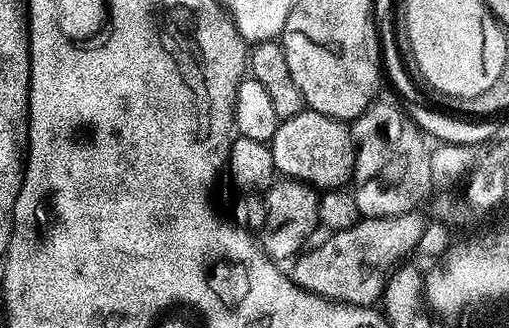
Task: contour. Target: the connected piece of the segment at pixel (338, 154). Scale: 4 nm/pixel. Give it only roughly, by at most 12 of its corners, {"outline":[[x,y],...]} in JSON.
{"outline":[[311,109],[281,119],[277,172],[344,189],[356,170],[347,122]]}

